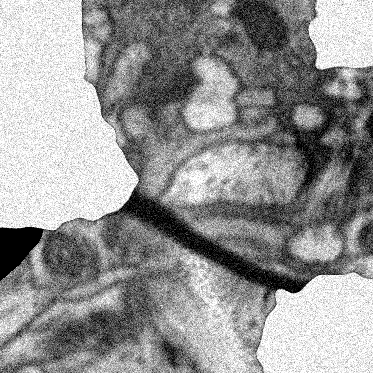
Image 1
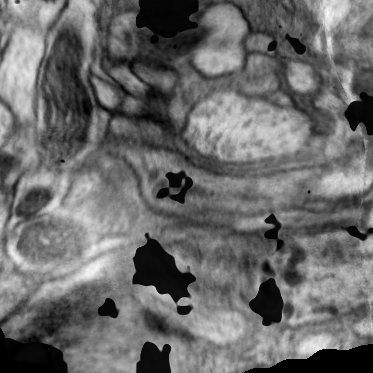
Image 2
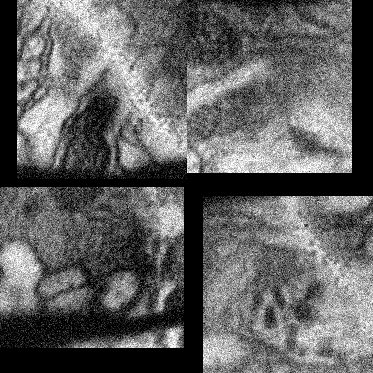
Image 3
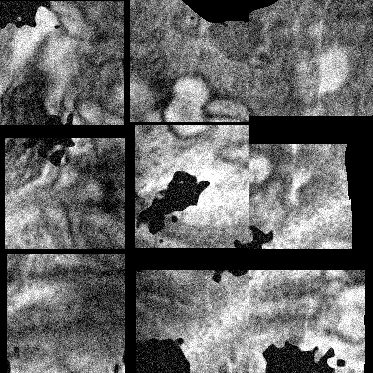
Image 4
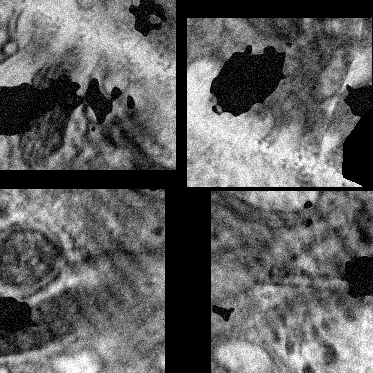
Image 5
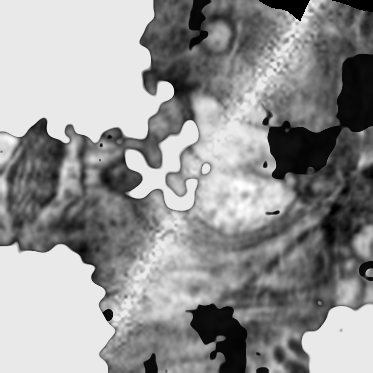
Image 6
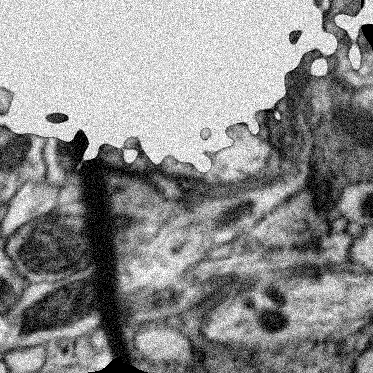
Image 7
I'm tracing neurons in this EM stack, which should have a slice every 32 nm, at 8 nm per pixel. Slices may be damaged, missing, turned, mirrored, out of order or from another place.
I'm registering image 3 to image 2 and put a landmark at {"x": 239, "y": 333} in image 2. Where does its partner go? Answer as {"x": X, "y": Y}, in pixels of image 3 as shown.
{"x": 229, "y": 355}

